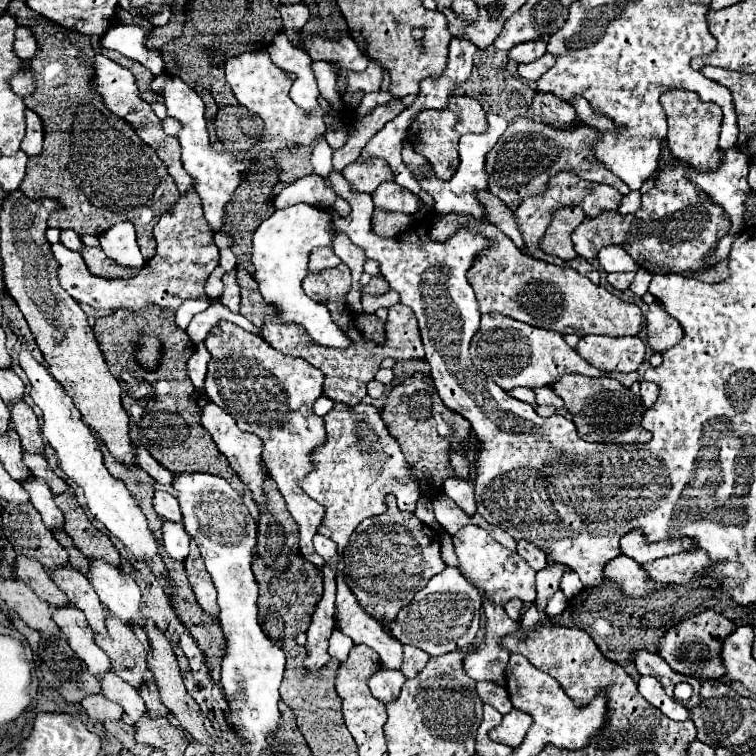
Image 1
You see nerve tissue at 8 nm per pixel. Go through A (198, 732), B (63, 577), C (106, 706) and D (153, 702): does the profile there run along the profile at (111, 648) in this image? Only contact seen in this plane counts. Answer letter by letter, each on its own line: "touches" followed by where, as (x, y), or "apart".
A: touches (146, 662)
B: touches (105, 627)
C: apart
D: touches (144, 679)

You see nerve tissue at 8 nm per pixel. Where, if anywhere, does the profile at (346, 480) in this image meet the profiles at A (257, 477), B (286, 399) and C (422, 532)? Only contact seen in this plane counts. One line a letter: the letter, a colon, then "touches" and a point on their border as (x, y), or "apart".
A: apart
B: touches (311, 496)
C: touches (378, 514)

